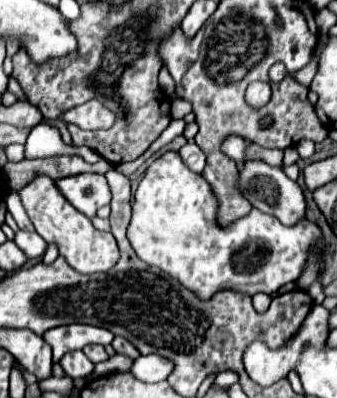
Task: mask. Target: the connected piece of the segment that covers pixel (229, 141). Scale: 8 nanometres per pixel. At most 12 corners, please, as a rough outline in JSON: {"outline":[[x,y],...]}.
{"outline":[[235,135],[227,137],[221,151],[233,161],[243,163],[245,141]]}

